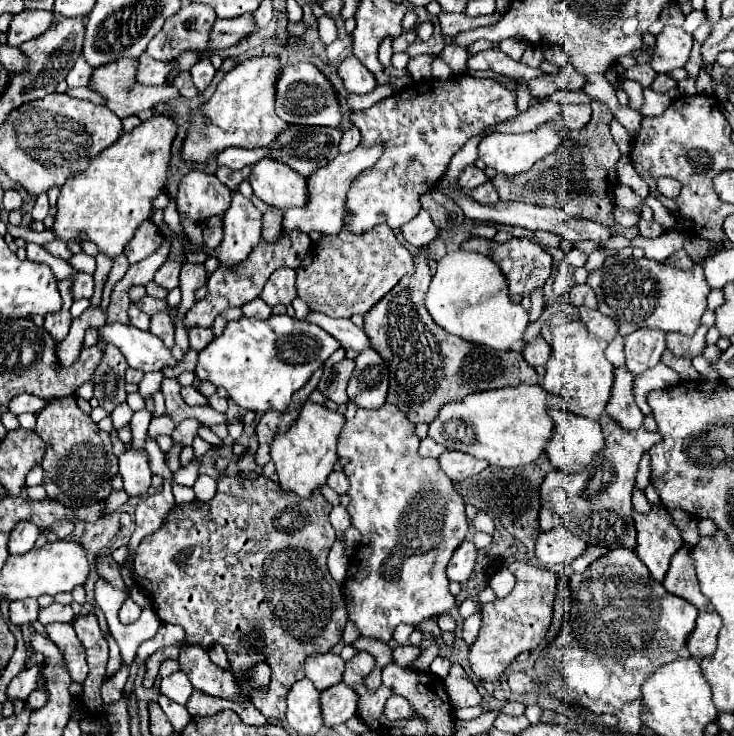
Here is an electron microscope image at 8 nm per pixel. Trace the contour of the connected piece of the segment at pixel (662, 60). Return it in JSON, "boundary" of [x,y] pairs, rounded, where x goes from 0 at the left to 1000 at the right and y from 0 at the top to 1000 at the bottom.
{"boundary":[[[907,34],[894,48],[894,64],[886,88],[894,99],[913,99],[937,86],[940,67],[943,67],[943,48],[937,48],[929,37]]]}

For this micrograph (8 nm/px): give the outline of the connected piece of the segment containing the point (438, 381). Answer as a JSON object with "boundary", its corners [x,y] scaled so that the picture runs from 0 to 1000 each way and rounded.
{"boundary":[[[569,338],[564,346],[567,368],[553,379],[545,379],[545,385],[540,385],[540,390],[529,395],[501,428],[496,428],[496,450],[504,458],[504,469],[518,480],[531,504],[531,531],[526,545],[545,553],[564,577],[586,575],[602,550],[627,545],[638,534],[698,523],[730,523],[736,518],[733,507],[714,490],[711,480],[681,480],[651,471],[602,450],[589,436],[578,417],[578,404],[589,382],[583,355],[586,338]]]}

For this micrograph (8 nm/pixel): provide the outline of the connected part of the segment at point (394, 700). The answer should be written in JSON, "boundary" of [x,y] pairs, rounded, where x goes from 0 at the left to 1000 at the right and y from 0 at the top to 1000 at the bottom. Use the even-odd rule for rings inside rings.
{"boundary":[[[535,944],[527,951],[523,969],[531,978],[554,977],[565,971],[556,951],[544,944]]]}

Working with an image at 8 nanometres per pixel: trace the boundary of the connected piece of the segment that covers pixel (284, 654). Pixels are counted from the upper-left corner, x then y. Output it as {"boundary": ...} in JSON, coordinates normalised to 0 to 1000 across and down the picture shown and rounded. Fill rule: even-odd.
{"boundary":[[[302,643],[297,648],[297,667],[294,673],[275,683],[275,681],[262,681],[262,683],[253,683],[253,686],[237,686],[229,705],[223,708],[223,713],[199,727],[191,740],[188,740],[188,749],[185,749],[185,760],[183,760],[183,784],[185,784],[185,795],[199,803],[204,811],[207,811],[207,827],[210,833],[215,836],[218,844],[223,846],[237,846],[237,849],[245,849],[251,852],[253,857],[253,874],[256,876],[272,876],[278,882],[283,882],[286,876],[294,876],[300,874],[308,887],[311,887],[311,898],[316,901],[316,909],[322,912],[322,917],[327,917],[330,923],[330,914],[341,906],[346,906],[349,901],[354,898],[362,898],[371,909],[371,925],[368,925],[368,933],[362,936],[349,936],[343,942],[343,955],[357,966],[360,974],[376,974],[376,977],[387,977],[387,966],[390,966],[390,944],[395,939],[395,933],[414,923],[414,895],[420,890],[428,890],[428,887],[447,887],[460,871],[463,871],[463,860],[466,860],[466,852],[474,841],[474,833],[471,833],[471,825],[469,825],[469,817],[466,817],[466,800],[463,795],[452,787],[447,770],[444,770],[444,757],[447,757],[447,749],[450,743],[455,740],[458,735],[458,721],[455,716],[450,713],[450,694],[452,694],[452,686],[441,678],[441,673],[436,667],[425,667],[425,673],[420,678],[409,678],[409,673],[387,673],[379,662],[379,656],[368,654],[365,648],[360,645],[351,645],[349,651],[332,651],[330,645],[308,645]],[[251,743],[262,743],[262,754],[256,757],[256,762],[243,770],[234,760],[240,751],[245,751]]]}

